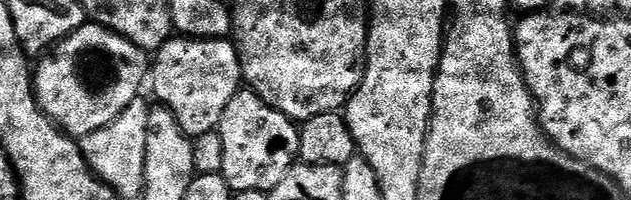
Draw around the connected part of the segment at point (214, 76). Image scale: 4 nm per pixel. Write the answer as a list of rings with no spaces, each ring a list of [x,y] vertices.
[[[174,37],[168,39],[151,59],[151,87],[158,104],[171,113],[175,113],[175,121],[179,121],[179,129],[190,137],[203,133],[211,133],[221,126],[223,109],[231,105],[231,97],[242,90],[243,76],[241,74],[241,59],[237,56],[236,42],[229,39],[190,39],[188,37]]]

